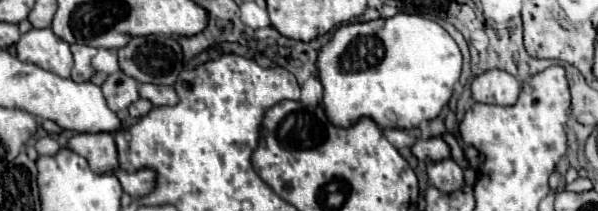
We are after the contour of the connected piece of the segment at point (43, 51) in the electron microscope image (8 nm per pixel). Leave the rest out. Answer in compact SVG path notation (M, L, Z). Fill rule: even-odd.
M31 29L17 41L17 57L35 63L59 77L69 77L73 55L69 43L59 39L51 29Z

